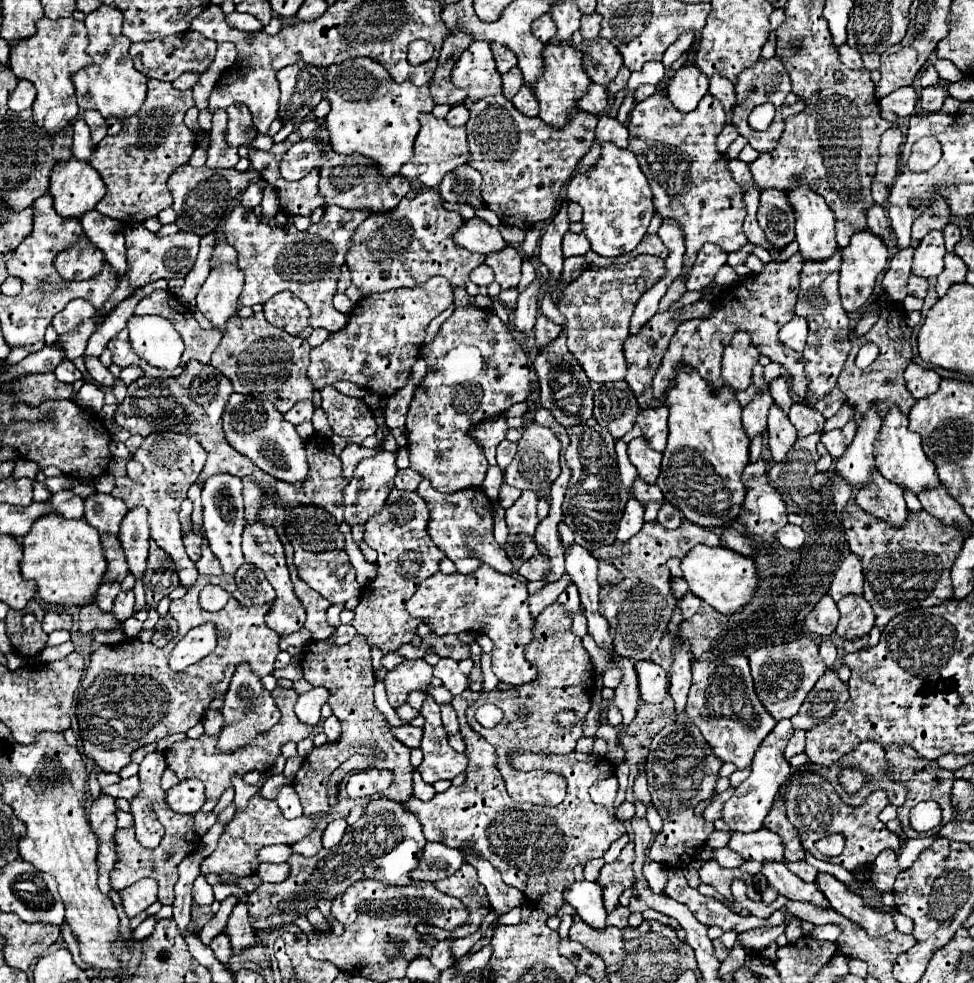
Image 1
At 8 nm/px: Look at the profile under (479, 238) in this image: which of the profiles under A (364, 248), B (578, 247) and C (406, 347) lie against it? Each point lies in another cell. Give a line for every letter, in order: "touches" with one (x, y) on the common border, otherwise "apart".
A: touches (463, 246)
B: apart
C: apart

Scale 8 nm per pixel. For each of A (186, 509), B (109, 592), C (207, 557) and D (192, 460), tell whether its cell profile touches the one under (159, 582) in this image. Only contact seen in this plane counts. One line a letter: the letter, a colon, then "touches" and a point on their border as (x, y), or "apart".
A: apart
B: apart
C: apart
D: touches (170, 557)

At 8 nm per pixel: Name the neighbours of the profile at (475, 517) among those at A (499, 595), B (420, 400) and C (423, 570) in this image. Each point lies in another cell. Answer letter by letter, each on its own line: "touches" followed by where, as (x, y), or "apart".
A: touches (486, 565)
B: touches (450, 492)
C: touches (427, 524)

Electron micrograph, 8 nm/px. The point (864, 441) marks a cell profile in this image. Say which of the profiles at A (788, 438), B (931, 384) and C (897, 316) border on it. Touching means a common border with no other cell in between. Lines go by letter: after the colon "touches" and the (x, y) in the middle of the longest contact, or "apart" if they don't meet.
A: apart
B: apart
C: touches (876, 412)

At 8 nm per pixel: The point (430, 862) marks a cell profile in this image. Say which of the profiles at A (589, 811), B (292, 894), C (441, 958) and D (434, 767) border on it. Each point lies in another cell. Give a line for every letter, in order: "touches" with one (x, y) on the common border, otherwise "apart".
A: touches (447, 845)
B: touches (422, 849)
C: apart
D: apart

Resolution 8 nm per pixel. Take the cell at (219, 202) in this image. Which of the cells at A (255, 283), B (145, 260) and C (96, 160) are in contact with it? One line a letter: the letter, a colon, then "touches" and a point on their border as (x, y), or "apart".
A: touches (226, 215)
B: touches (189, 231)
C: touches (167, 181)

